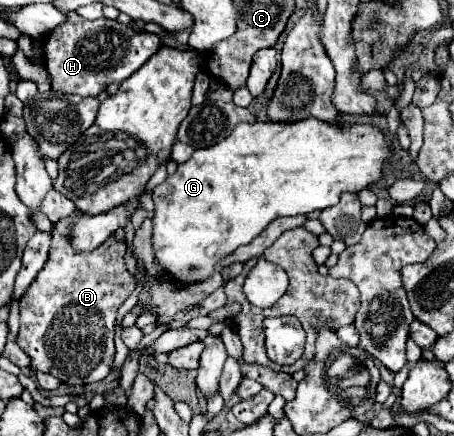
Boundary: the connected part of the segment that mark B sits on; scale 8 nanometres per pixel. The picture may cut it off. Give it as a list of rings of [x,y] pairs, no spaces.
[[[74,216],[60,220],[54,226],[52,250],[48,262],[20,300],[20,330],[16,336],[16,344],[30,356],[32,372],[52,374],[68,386],[84,386],[84,384],[100,382],[110,374],[112,360],[114,360],[116,312],[124,304],[124,300],[134,292],[136,282],[132,274],[126,270],[126,262],[124,262],[126,244],[118,242],[114,236],[110,236],[94,252],[74,254],[72,246],[68,244],[68,230],[72,220]]]

